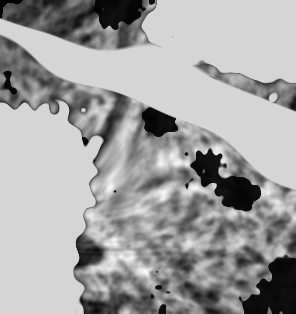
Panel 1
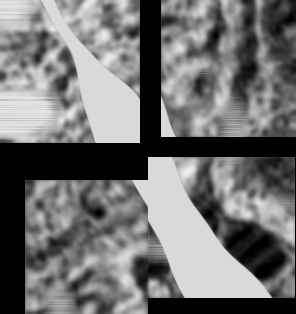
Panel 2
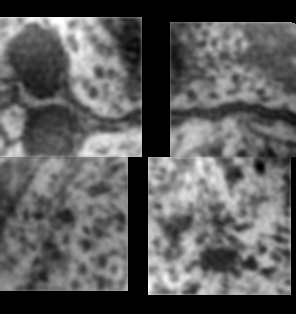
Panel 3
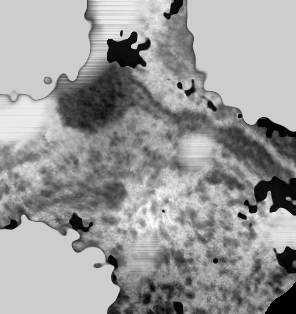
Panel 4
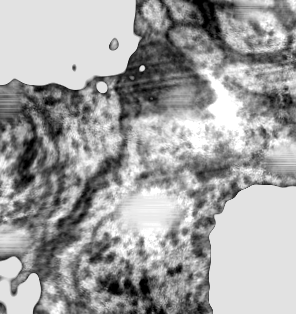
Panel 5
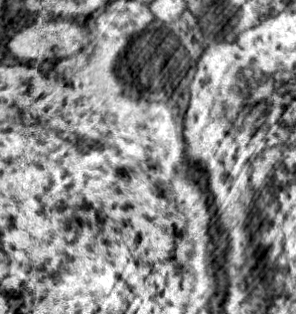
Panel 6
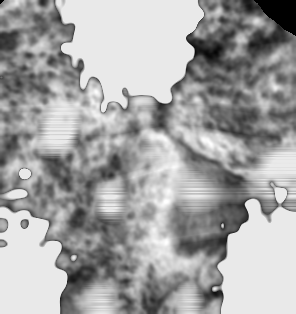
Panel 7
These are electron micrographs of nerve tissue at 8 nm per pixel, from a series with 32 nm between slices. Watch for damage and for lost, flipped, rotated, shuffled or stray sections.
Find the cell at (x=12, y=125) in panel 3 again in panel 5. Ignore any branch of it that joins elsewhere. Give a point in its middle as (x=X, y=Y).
(x=154, y=12)

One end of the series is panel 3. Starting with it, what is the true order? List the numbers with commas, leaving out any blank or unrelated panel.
3, 1, 2, 4, 6, 7, 5

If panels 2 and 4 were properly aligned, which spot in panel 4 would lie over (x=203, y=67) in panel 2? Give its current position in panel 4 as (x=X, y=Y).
(x=199, y=171)

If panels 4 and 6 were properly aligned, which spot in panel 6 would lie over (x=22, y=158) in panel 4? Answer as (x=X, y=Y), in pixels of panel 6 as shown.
(x=60, y=77)

